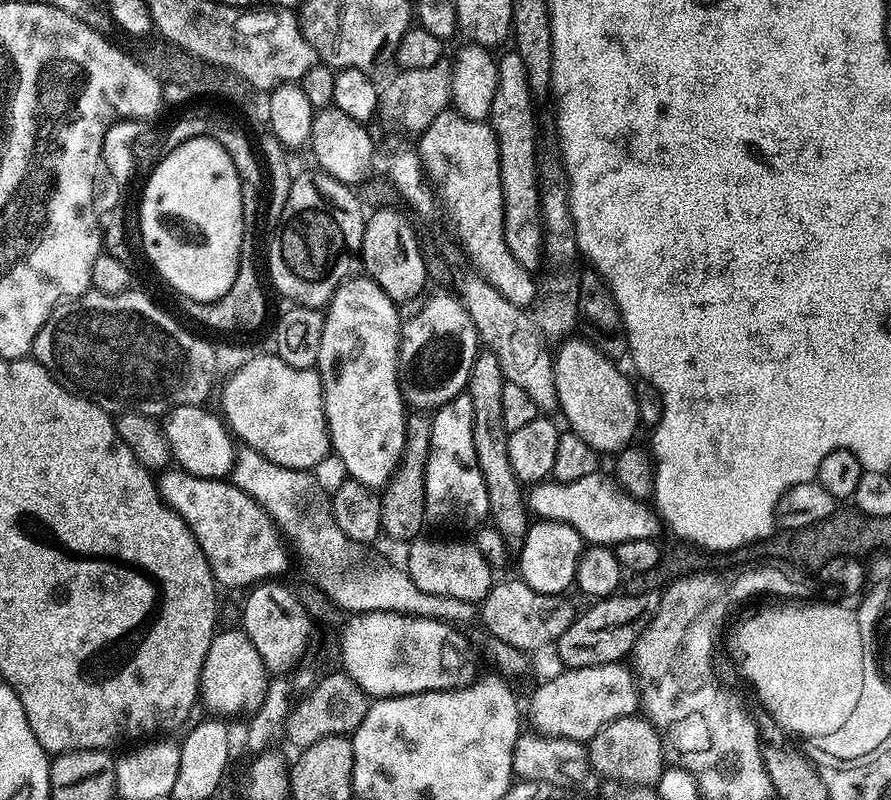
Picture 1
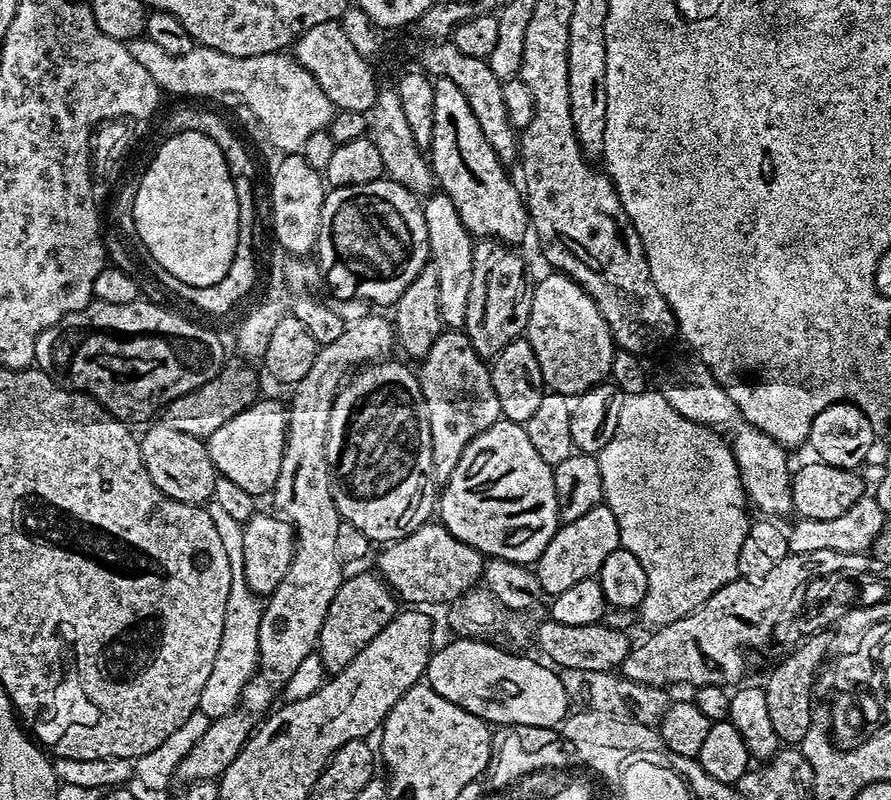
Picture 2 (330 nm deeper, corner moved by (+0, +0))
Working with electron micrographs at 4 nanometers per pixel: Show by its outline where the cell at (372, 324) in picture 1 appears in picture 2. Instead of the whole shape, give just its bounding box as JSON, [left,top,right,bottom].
[326,358,438,542]

